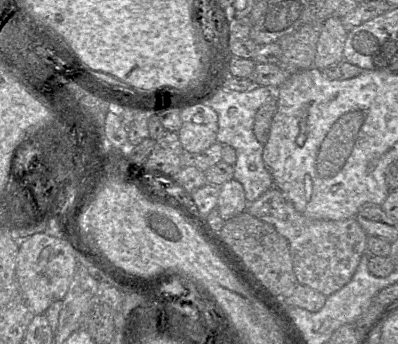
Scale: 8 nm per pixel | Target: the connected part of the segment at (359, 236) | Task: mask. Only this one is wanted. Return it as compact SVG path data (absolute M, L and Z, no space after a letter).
M275 186L258 199L247 203L250 215L272 225L287 239L297 282L329 296L344 287L353 277L366 252L368 235L355 218L340 221L318 220L299 213Z

